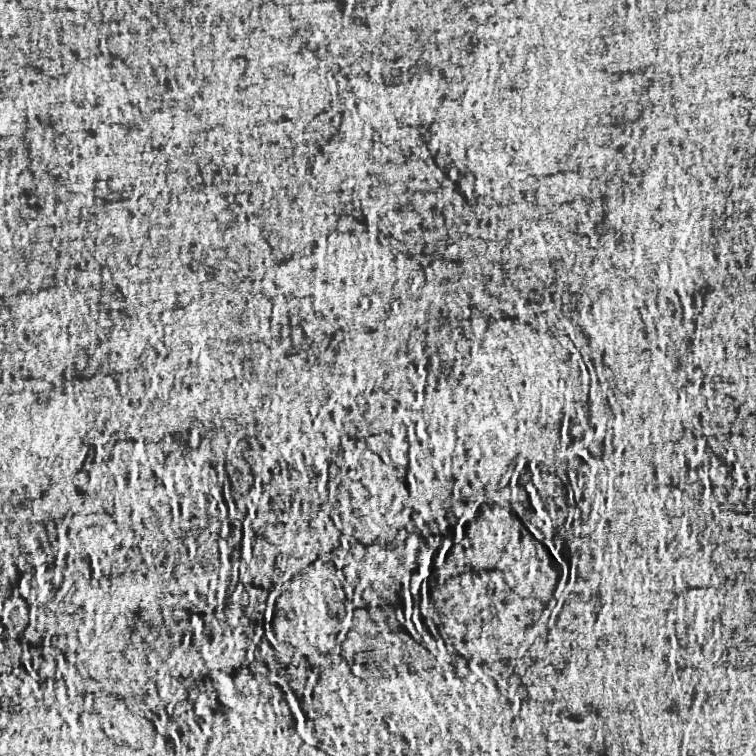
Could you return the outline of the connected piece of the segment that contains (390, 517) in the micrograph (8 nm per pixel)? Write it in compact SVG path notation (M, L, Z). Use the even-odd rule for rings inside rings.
M365 451L359 463L355 463L339 483L337 513L341 519L339 529L347 537L353 537L361 545L387 545L409 523L413 509L401 473L377 453Z

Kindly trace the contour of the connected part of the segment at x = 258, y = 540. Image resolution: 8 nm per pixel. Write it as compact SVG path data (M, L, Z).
M253 537L247 545L241 547L241 581L269 589L275 573L275 557L277 547L273 543L265 541L263 537Z

